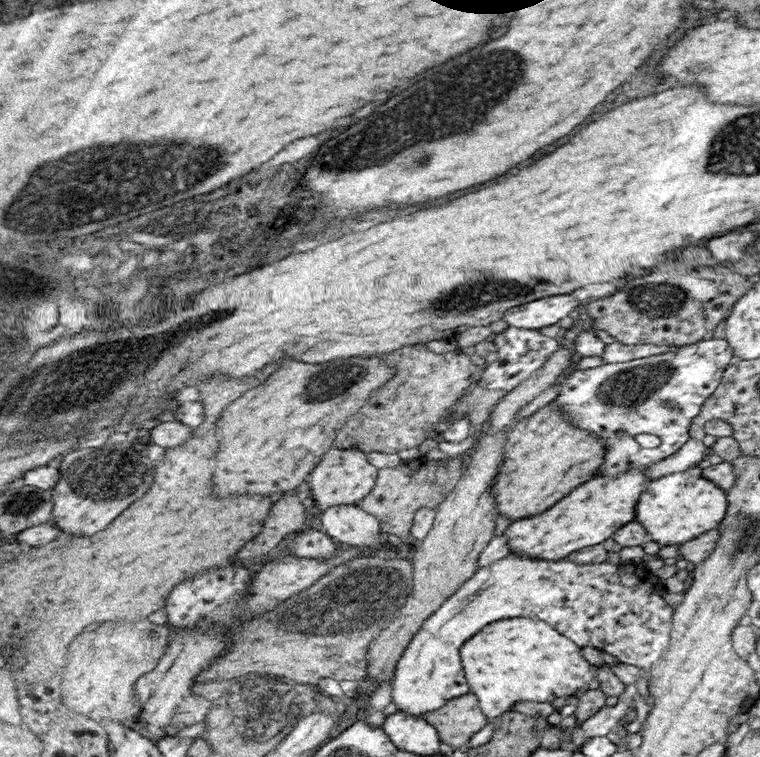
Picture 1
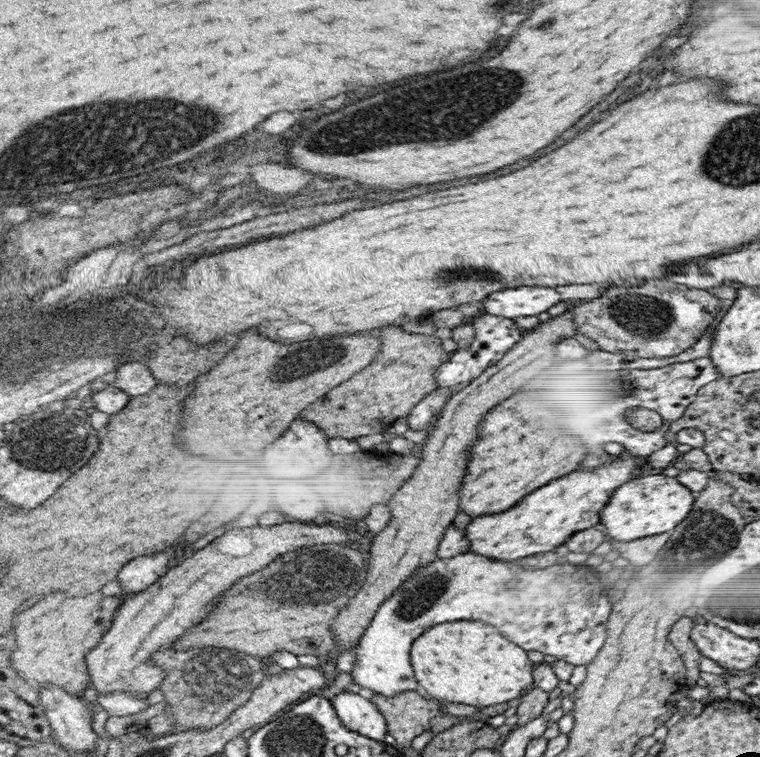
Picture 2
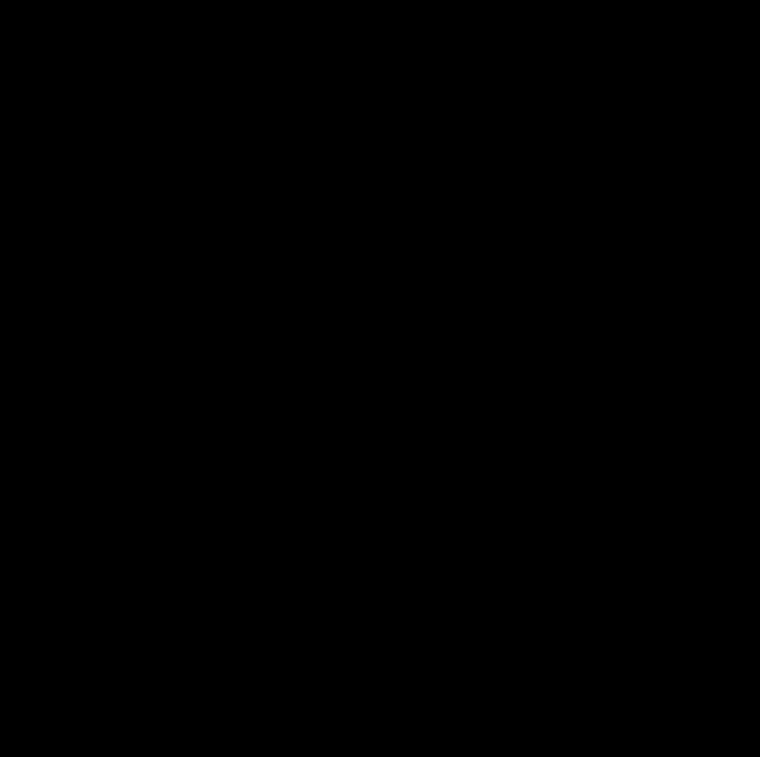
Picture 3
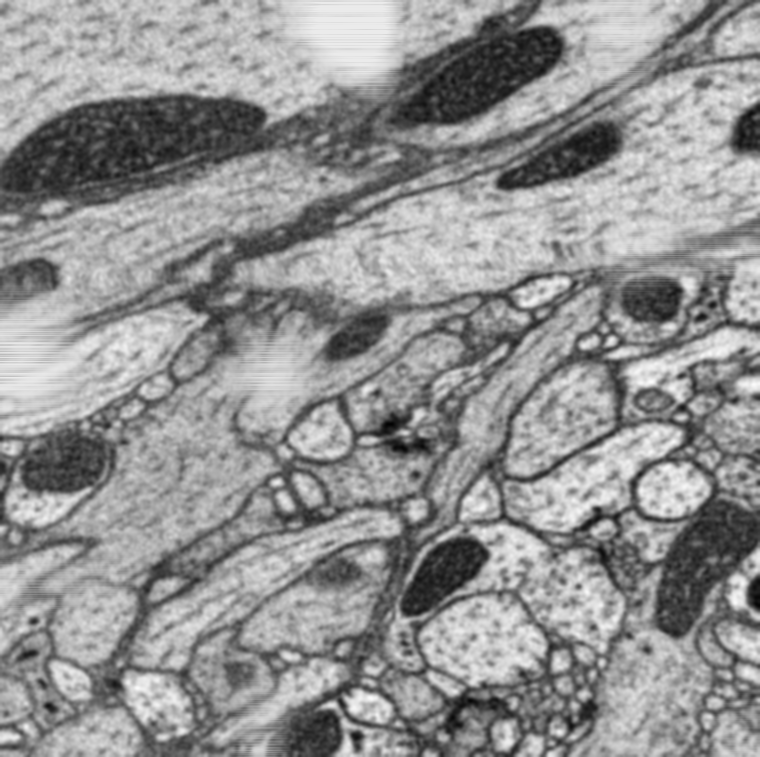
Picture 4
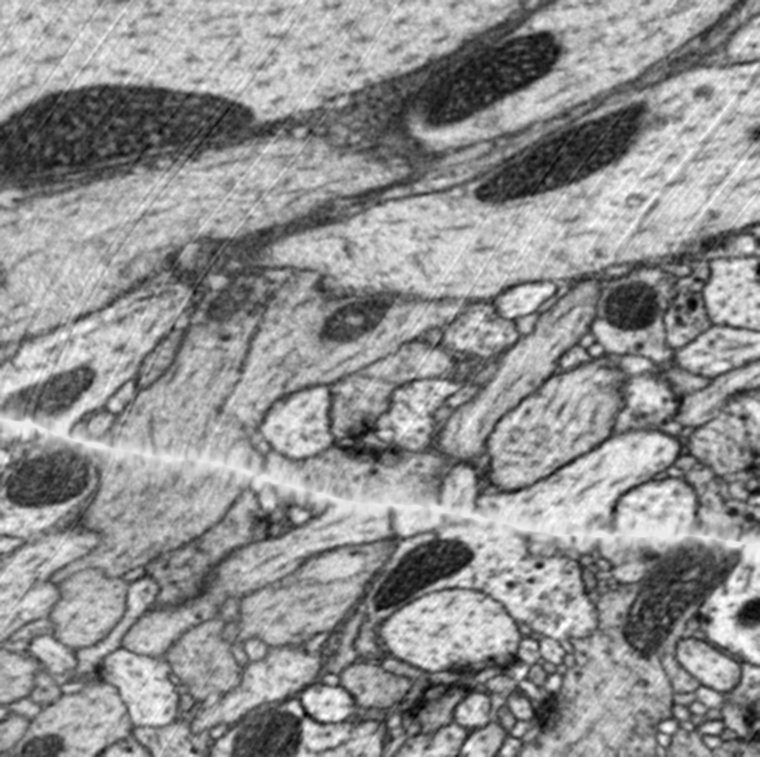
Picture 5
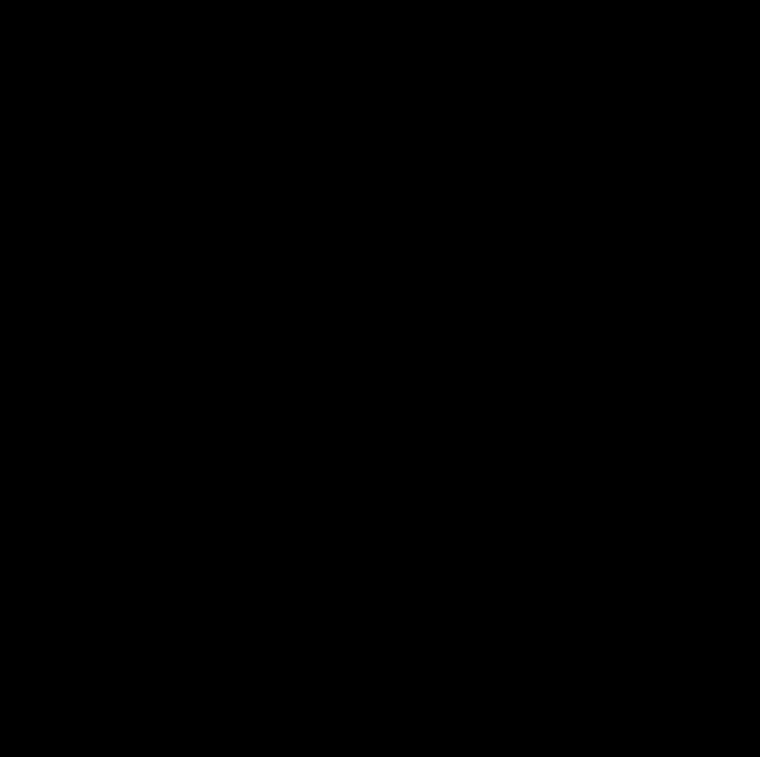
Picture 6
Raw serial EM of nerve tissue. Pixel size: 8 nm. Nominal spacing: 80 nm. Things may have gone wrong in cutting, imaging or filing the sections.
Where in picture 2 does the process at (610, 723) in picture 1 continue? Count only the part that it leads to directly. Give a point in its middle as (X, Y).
(514, 747)

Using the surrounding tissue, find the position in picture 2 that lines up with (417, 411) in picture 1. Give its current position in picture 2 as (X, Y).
(378, 399)

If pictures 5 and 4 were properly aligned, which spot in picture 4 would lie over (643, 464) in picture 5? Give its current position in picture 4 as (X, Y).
(659, 444)

